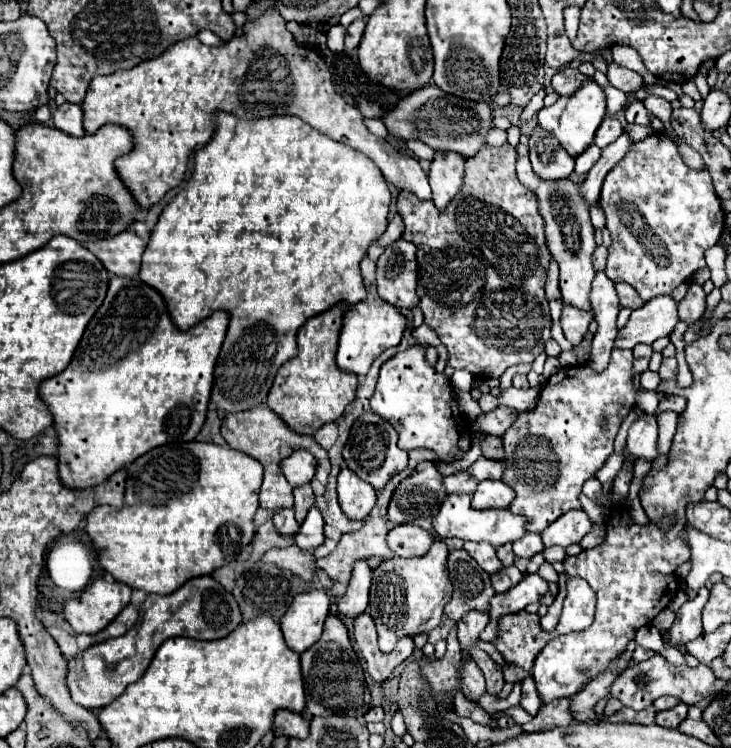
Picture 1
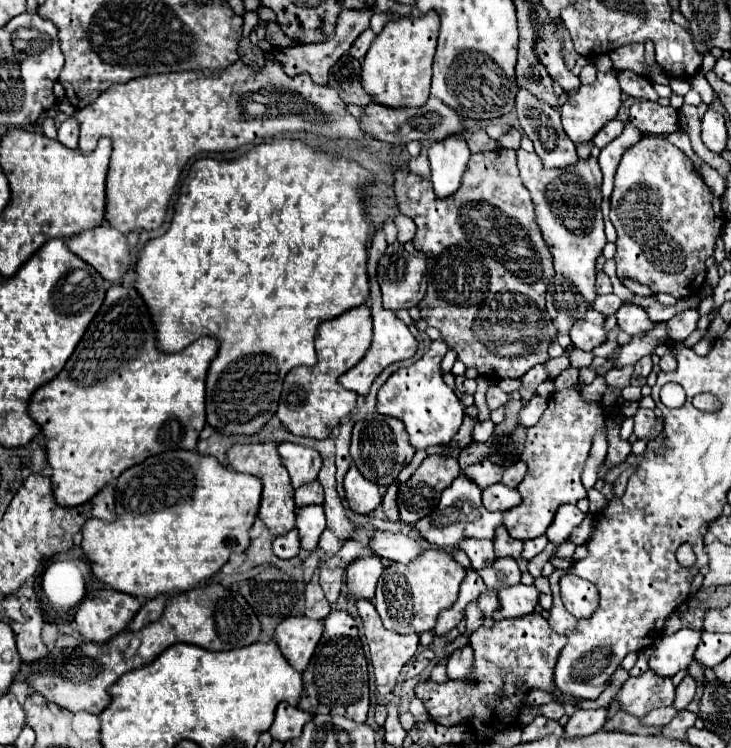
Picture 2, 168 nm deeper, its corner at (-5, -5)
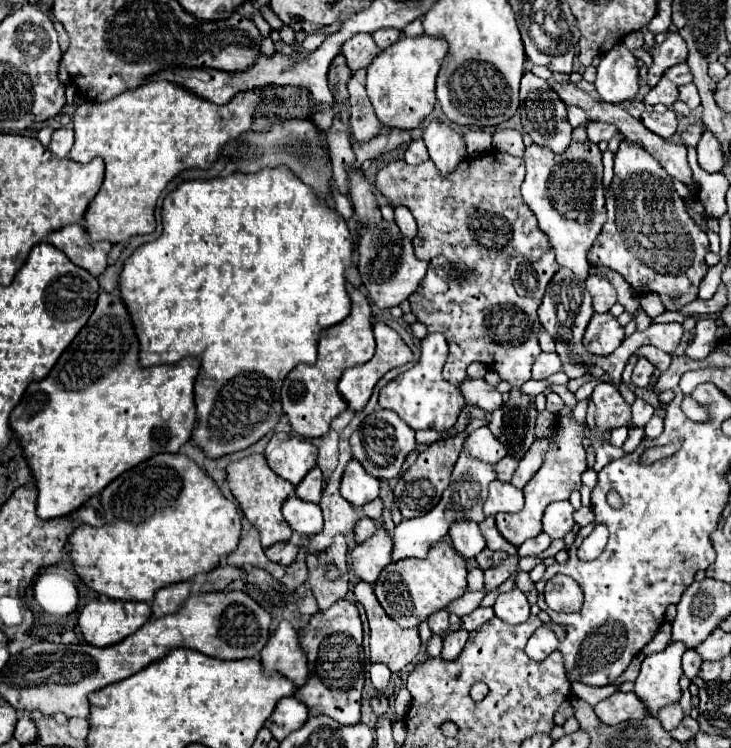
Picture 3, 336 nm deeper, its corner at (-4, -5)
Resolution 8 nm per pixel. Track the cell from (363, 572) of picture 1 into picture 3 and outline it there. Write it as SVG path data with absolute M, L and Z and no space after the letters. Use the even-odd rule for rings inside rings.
M376 521L378 531L366 539L366 543L360 543L352 551L352 571L368 583L374 583L380 575L380 571L392 563L390 551L392 551L392 539L388 531L382 527L380 521Z

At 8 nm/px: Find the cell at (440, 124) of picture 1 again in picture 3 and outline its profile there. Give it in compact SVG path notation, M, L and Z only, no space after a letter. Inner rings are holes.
M352 75L348 81L348 91L350 91L350 131L356 141L368 141L372 139L378 129L382 127L374 115L372 103L366 95L366 87Z

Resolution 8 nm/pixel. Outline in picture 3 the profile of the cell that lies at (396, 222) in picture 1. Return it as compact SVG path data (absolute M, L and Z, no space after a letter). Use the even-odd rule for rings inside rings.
M396 207L394 213L396 213L396 217L394 217L396 225L400 227L402 235L408 237L408 239L414 239L416 237L416 219L414 219L414 215L406 207Z

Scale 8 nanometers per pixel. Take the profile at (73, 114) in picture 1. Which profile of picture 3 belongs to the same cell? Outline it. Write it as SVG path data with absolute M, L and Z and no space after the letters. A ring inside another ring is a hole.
M62 127L54 131L48 151L52 151L52 155L56 155L58 159L64 159L72 149L72 143L74 143L74 131L70 127Z

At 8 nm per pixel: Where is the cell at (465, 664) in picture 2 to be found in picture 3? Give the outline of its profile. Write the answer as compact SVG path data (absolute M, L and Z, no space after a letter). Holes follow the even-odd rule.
M456 629L456 631L446 633L444 647L442 647L442 655L440 657L446 659L446 661L456 659L460 655L462 647L466 645L466 641L468 641L468 631L466 629Z

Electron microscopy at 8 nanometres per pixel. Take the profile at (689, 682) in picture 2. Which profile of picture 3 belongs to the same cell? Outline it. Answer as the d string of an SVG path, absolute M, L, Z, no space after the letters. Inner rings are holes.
M688 649L684 655L682 655L682 669L684 669L684 675L694 679L698 669L702 665L702 657L694 651L694 649Z

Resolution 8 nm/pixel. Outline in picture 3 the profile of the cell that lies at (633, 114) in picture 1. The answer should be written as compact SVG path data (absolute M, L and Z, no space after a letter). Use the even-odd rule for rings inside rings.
M672 109L664 111L664 113L644 111L640 121L644 123L644 127L648 127L652 133L660 135L662 139L670 139L676 133L676 113Z

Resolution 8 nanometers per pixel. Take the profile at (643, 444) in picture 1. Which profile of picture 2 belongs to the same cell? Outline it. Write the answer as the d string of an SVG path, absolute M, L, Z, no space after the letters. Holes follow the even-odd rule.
M639 409L633 419L635 419L635 435L639 439L649 439L655 429L655 413L651 409Z

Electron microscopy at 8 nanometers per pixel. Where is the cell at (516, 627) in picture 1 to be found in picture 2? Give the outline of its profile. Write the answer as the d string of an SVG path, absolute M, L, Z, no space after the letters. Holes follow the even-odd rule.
M541 615L503 619L491 629L479 627L471 635L469 645L475 651L477 685L469 685L469 681L447 679L445 683L435 683L427 679L415 687L415 693L423 699L435 723L457 725L469 721L477 731L489 731L489 727L503 731L509 729L509 725L517 725L517 717L531 689L557 691L553 685L553 667L565 643L567 637L553 633Z

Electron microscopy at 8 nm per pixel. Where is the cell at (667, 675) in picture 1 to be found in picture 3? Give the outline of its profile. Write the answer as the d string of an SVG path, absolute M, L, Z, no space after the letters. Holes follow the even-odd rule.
M614 693L608 699L600 701L596 707L596 717L606 725L618 725L628 719L648 717L646 707L634 693Z

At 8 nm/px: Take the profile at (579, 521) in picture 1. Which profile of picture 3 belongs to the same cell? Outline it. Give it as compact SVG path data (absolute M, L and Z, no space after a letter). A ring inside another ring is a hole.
M560 501L560 503L548 505L548 509L544 513L544 531L552 539L562 539L574 527L572 513L574 513L574 507L570 505L570 501Z

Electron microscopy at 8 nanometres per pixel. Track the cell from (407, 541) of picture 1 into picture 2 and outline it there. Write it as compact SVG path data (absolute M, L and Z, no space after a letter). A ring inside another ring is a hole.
M375 531L371 537L371 549L379 557L387 557L393 563L413 563L421 553L421 545L417 539L401 533L389 533L389 531Z

